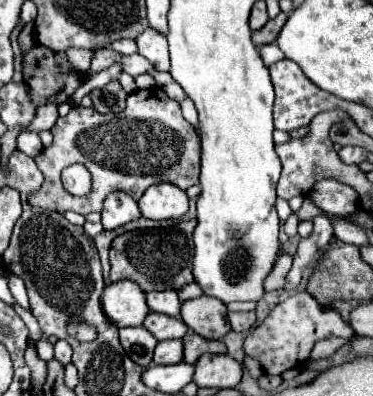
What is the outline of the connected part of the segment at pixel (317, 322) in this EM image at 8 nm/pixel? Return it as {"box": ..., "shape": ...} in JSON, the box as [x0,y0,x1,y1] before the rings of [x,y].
{"box":[244,292,354,374],"shape":[[[296,292],[282,304],[278,304],[262,324],[258,324],[244,340],[244,352],[248,356],[254,356],[260,360],[264,372],[268,374],[284,374],[290,368],[304,366],[308,362],[310,352],[314,344],[322,338],[346,338],[350,340],[354,336],[354,330],[348,322],[342,320],[342,316],[328,308],[318,304],[308,292]]]}

